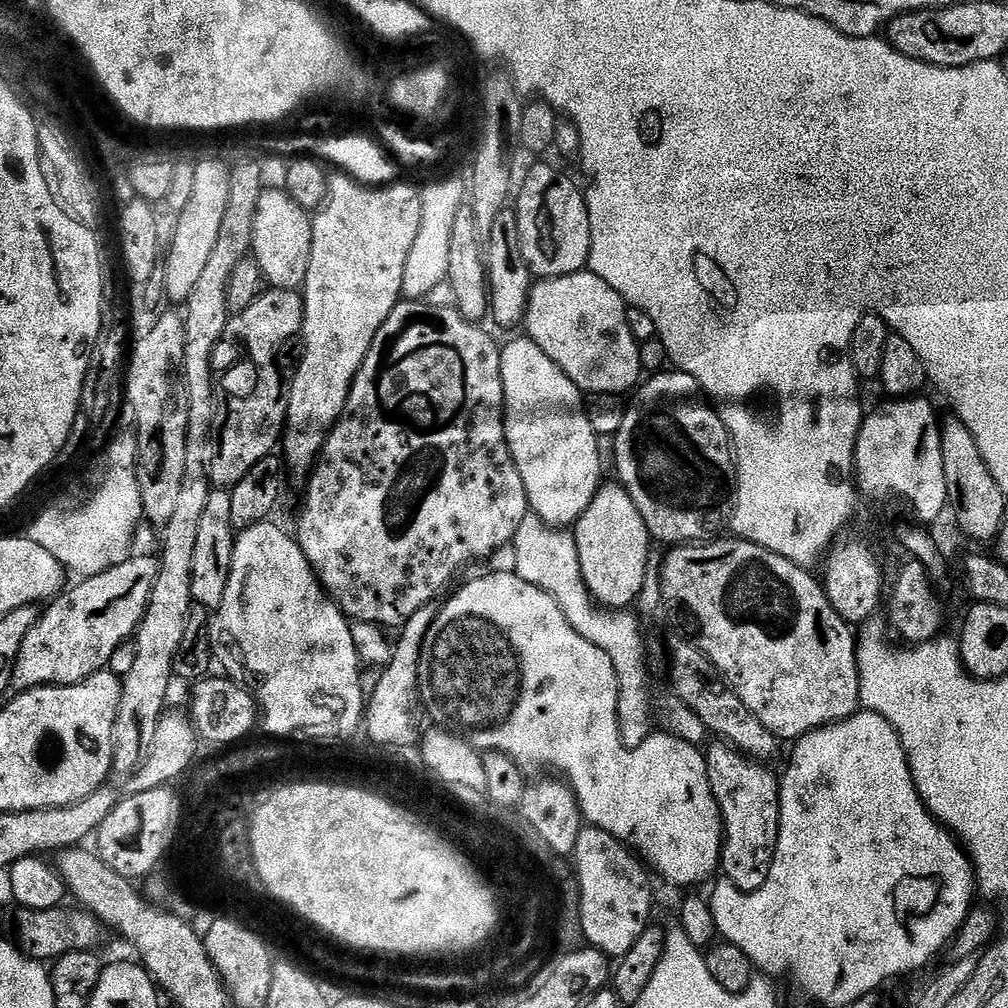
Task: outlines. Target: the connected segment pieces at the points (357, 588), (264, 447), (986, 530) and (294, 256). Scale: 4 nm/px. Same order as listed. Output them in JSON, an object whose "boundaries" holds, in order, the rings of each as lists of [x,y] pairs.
{"boundaries":[[[[404,298],[404,299],[401,299],[401,301],[400,301],[400,303],[399,303],[399,304],[397,304],[397,305],[396,305],[396,308],[395,308],[395,310],[393,310],[393,312],[391,312],[391,314],[389,314],[389,315],[388,315],[388,317],[387,317],[387,318],[386,318],[386,322],[382,322],[382,326],[381,326],[381,327],[380,327],[380,329],[379,329],[379,330],[378,330],[378,334],[374,334],[374,342],[373,342],[373,343],[372,343],[372,345],[371,345],[371,346],[370,346],[370,350],[369,350],[369,351],[368,351],[368,353],[367,353],[367,354],[366,354],[366,358],[365,358],[365,359],[364,359],[364,361],[363,361],[363,362],[362,362],[362,366],[361,366],[361,367],[360,367],[360,369],[359,369],[359,370],[358,370],[358,374],[357,374],[357,375],[356,375],[356,377],[355,377],[355,378],[354,378],[354,382],[353,382],[353,383],[352,383],[352,389],[351,389],[351,390],[350,390],[350,394],[349,394],[349,395],[348,395],[348,401],[347,401],[347,402],[346,402],[346,406],[345,406],[345,407],[344,407],[344,413],[342,413],[342,414],[341,414],[341,416],[340,416],[340,420],[339,420],[339,422],[337,422],[337,424],[336,424],[336,425],[334,425],[334,427],[333,427],[333,428],[332,428],[332,432],[331,432],[331,434],[330,434],[330,435],[328,435],[328,440],[327,440],[327,442],[325,442],[325,443],[324,443],[324,448],[323,448],[323,450],[321,450],[321,451],[320,451],[320,454],[319,454],[319,457],[318,457],[318,459],[317,459],[317,461],[316,461],[316,463],[315,463],[315,465],[314,465],[314,467],[313,467],[313,468],[312,468],[312,469],[311,469],[311,472],[310,472],[310,475],[309,475],[309,476],[308,476],[308,477],[307,477],[307,479],[308,479],[308,478],[309,478],[309,480],[308,480],[308,497],[306,497],[306,498],[305,498],[305,500],[304,500],[304,509],[302,509],[302,510],[301,510],[301,512],[300,512],[300,517],[298,517],[298,518],[297,518],[297,520],[296,520],[296,532],[295,532],[295,531],[294,531],[294,539],[295,539],[295,541],[296,541],[296,543],[297,543],[297,544],[299,544],[299,545],[300,545],[300,549],[302,549],[302,550],[303,550],[303,552],[304,552],[304,557],[306,557],[306,558],[307,558],[307,560],[308,560],[308,561],[309,561],[309,562],[310,562],[310,566],[311,566],[311,567],[312,567],[312,568],[313,568],[313,570],[315,570],[315,572],[316,572],[316,578],[317,578],[317,580],[319,580],[319,582],[320,582],[320,585],[321,585],[321,586],[322,586],[322,587],[324,587],[324,591],[325,591],[325,592],[327,592],[327,593],[328,593],[328,595],[329,595],[329,596],[331,596],[331,597],[332,597],[332,599],[333,599],[333,600],[335,600],[335,601],[336,601],[336,605],[337,605],[337,606],[339,606],[339,608],[340,608],[340,609],[341,609],[341,610],[343,610],[343,611],[344,611],[344,615],[345,615],[345,616],[347,616],[347,617],[349,617],[349,618],[351,618],[351,619],[352,619],[352,620],[353,620],[353,621],[356,621],[356,622],[362,622],[362,623],[366,623],[366,624],[370,624],[370,625],[377,625],[377,626],[383,626],[383,627],[384,627],[384,628],[385,628],[385,626],[386,626],[386,627],[388,627],[388,628],[393,628],[393,630],[396,630],[396,629],[399,629],[399,628],[400,628],[400,627],[401,627],[401,626],[403,626],[403,625],[404,625],[404,623],[406,623],[406,622],[407,622],[407,620],[408,620],[408,619],[409,619],[409,618],[410,618],[410,617],[411,617],[411,616],[413,616],[413,614],[415,614],[415,613],[416,613],[416,612],[417,612],[417,611],[418,611],[418,610],[422,610],[422,606],[426,606],[426,605],[427,605],[427,604],[430,604],[430,603],[433,603],[433,601],[435,601],[435,600],[436,600],[436,599],[437,599],[437,598],[436,598],[436,597],[435,597],[435,596],[436,596],[436,595],[438,595],[438,594],[439,594],[439,592],[440,592],[440,591],[442,591],[442,590],[443,590],[443,588],[444,588],[444,587],[446,587],[446,586],[447,586],[447,584],[448,584],[448,583],[450,583],[450,582],[451,582],[451,580],[452,580],[452,579],[454,579],[454,578],[455,578],[455,576],[456,576],[456,575],[458,575],[458,574],[459,574],[459,572],[460,572],[460,571],[462,571],[462,570],[463,570],[463,568],[464,568],[464,567],[466,567],[466,566],[467,566],[467,564],[468,564],[468,563],[470,563],[470,562],[471,562],[471,560],[484,560],[484,559],[486,559],[486,558],[487,558],[487,556],[488,556],[488,555],[490,555],[490,554],[491,554],[491,552],[496,552],[496,551],[498,551],[498,550],[499,550],[499,548],[500,548],[500,547],[502,547],[502,546],[503,546],[503,544],[504,544],[504,547],[505,547],[505,546],[508,546],[508,545],[511,545],[511,543],[512,543],[512,539],[514,539],[514,538],[515,538],[515,536],[516,536],[516,531],[517,531],[517,530],[518,530],[518,526],[522,526],[522,518],[526,518],[526,517],[527,517],[527,516],[529,516],[529,515],[530,515],[530,509],[529,509],[529,507],[528,507],[528,495],[527,495],[527,494],[526,494],[526,486],[525,486],[525,485],[524,485],[524,483],[523,483],[523,482],[522,482],[522,474],[518,474],[518,466],[517,466],[517,465],[516,465],[516,463],[515,463],[515,462],[514,462],[514,458],[513,458],[513,457],[512,457],[512,452],[511,452],[511,451],[510,451],[510,450],[509,450],[509,448],[508,448],[508,435],[507,435],[507,434],[506,434],[506,430],[505,430],[505,429],[504,429],[504,387],[503,387],[503,386],[502,386],[502,374],[501,374],[501,373],[500,373],[500,354],[501,354],[501,351],[502,351],[502,348],[501,348],[501,345],[500,345],[500,344],[499,344],[499,343],[498,343],[498,344],[497,344],[497,345],[496,345],[496,344],[495,344],[495,342],[494,342],[494,341],[492,341],[492,336],[491,336],[491,334],[490,334],[490,333],[488,333],[488,332],[483,332],[483,330],[482,330],[482,329],[480,329],[480,327],[481,327],[481,325],[480,325],[480,324],[479,324],[479,323],[476,323],[476,322],[473,322],[473,321],[470,321],[470,320],[465,320],[465,319],[464,319],[464,317],[463,317],[463,316],[461,316],[461,315],[460,315],[460,313],[459,313],[459,312],[457,312],[457,311],[456,311],[456,309],[455,309],[455,307],[452,307],[452,306],[448,306],[448,308],[443,308],[443,306],[442,306],[442,305],[440,305],[440,304],[428,304],[428,303],[432,303],[432,302],[425,302],[425,301],[424,301],[424,300],[423,300],[423,299],[420,299],[420,298]]],[[[259,376],[255,377],[254,386],[260,390],[260,396],[264,396],[264,404],[248,404],[248,396],[244,400],[236,400],[236,404],[232,404],[232,420],[228,420],[228,428],[224,428],[224,440],[220,440],[220,436],[210,436],[211,444],[206,452],[208,479],[217,489],[230,490],[242,482],[250,466],[273,455],[275,448],[272,447],[281,443],[284,417],[288,415],[288,404],[280,404],[282,380],[276,376],[269,380]]],[[[958,418],[951,419],[945,419],[940,425],[942,470],[946,470],[950,512],[956,515],[957,526],[970,539],[995,541],[1006,522],[1006,494],[998,486],[998,482],[994,482],[994,474],[990,474],[982,458],[982,450],[978,450],[978,442],[974,442],[974,434],[970,434],[970,430]]],[[[269,187],[258,198],[251,255],[256,257],[265,281],[272,288],[300,290],[304,287],[306,270],[310,266],[312,216],[305,208],[298,206],[298,202],[294,202],[287,192],[276,188]]]]}

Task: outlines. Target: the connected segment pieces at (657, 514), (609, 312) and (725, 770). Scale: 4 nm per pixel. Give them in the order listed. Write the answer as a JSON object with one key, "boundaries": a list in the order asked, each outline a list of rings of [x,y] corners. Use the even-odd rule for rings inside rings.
{"boundaries":[[[[669,370],[658,371],[651,378],[648,378],[650,380],[645,379],[643,383],[639,385],[635,395],[631,397],[633,400],[630,400],[628,404],[628,413],[626,414],[626,419],[622,422],[622,430],[618,430],[618,434],[614,438],[614,444],[616,444],[616,472],[620,475],[617,476],[619,483],[623,484],[624,489],[630,494],[630,498],[634,498],[634,502],[638,506],[638,514],[642,514],[642,518],[648,527],[649,537],[651,537],[653,541],[661,540],[662,543],[668,544],[667,546],[683,546],[707,541],[709,538],[723,533],[720,532],[723,528],[725,531],[734,507],[736,461],[734,459],[732,438],[728,435],[728,428],[722,422],[719,411],[709,403],[704,393],[701,392],[700,383],[685,372],[679,370],[668,371]]],[[[585,270],[533,283],[523,327],[528,328],[527,339],[542,346],[546,355],[576,383],[581,393],[628,394],[642,380],[640,344],[627,326],[628,308],[624,299],[606,286],[602,278]]],[[[723,742],[710,744],[706,748],[708,781],[724,823],[719,871],[722,876],[724,872],[723,879],[740,892],[762,890],[766,878],[770,878],[770,866],[774,862],[780,833],[780,782],[777,773]]]]}

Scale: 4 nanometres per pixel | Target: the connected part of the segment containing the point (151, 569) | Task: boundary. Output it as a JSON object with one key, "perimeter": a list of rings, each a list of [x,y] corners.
{"perimeter":[[[133,554],[129,556],[128,559],[123,560],[123,562],[118,566],[114,566],[110,570],[106,570],[97,576],[89,576],[81,579],[79,582],[76,582],[80,584],[74,585],[72,589],[69,587],[67,590],[60,592],[60,594],[47,605],[49,608],[47,609],[45,607],[43,611],[41,611],[39,620],[37,620],[34,627],[26,634],[26,638],[22,638],[22,644],[10,669],[10,684],[13,684],[13,686],[16,687],[15,691],[17,693],[21,693],[29,692],[32,688],[46,688],[57,684],[77,684],[86,678],[90,678],[96,672],[105,671],[108,667],[108,663],[110,662],[110,658],[114,654],[114,650],[116,650],[118,646],[131,641],[136,629],[140,627],[140,619],[143,618],[144,612],[148,608],[148,599],[152,593],[154,582],[158,578],[159,569],[160,561],[155,555],[139,556],[139,554]]]}

